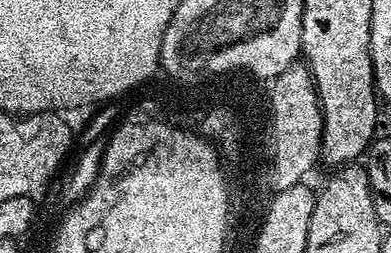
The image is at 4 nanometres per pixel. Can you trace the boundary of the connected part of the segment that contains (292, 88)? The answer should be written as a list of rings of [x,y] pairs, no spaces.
[[[296,63],[286,68],[275,85],[275,129],[276,129],[276,181],[279,185],[293,187],[315,164],[320,164],[323,148],[323,112],[315,81],[311,78],[306,64]]]

